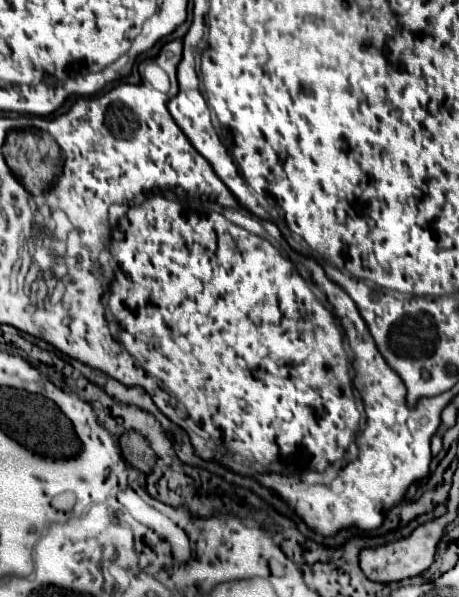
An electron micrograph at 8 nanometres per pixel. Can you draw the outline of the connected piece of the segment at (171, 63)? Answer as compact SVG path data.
M170 41L162 47L160 55L154 59L170 77L172 89L170 91L178 91L178 83L176 83L176 65L182 59L182 41Z

